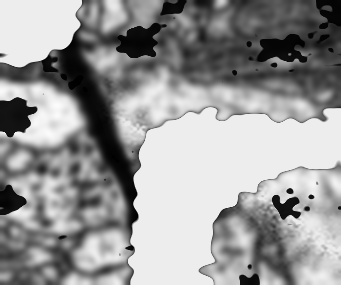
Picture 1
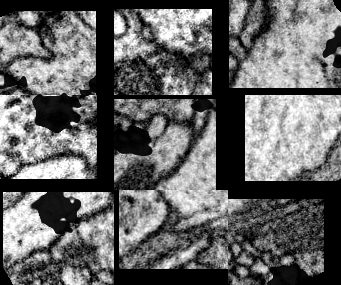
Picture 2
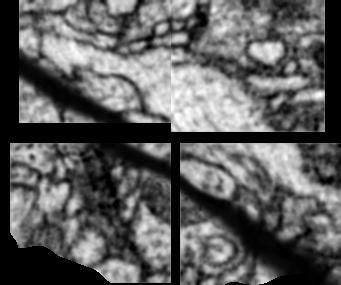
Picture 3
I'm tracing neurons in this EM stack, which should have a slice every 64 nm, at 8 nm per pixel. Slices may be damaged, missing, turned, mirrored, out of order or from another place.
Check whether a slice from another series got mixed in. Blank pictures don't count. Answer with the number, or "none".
none

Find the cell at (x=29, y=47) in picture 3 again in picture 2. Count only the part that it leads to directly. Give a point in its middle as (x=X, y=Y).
(x=73, y=280)

